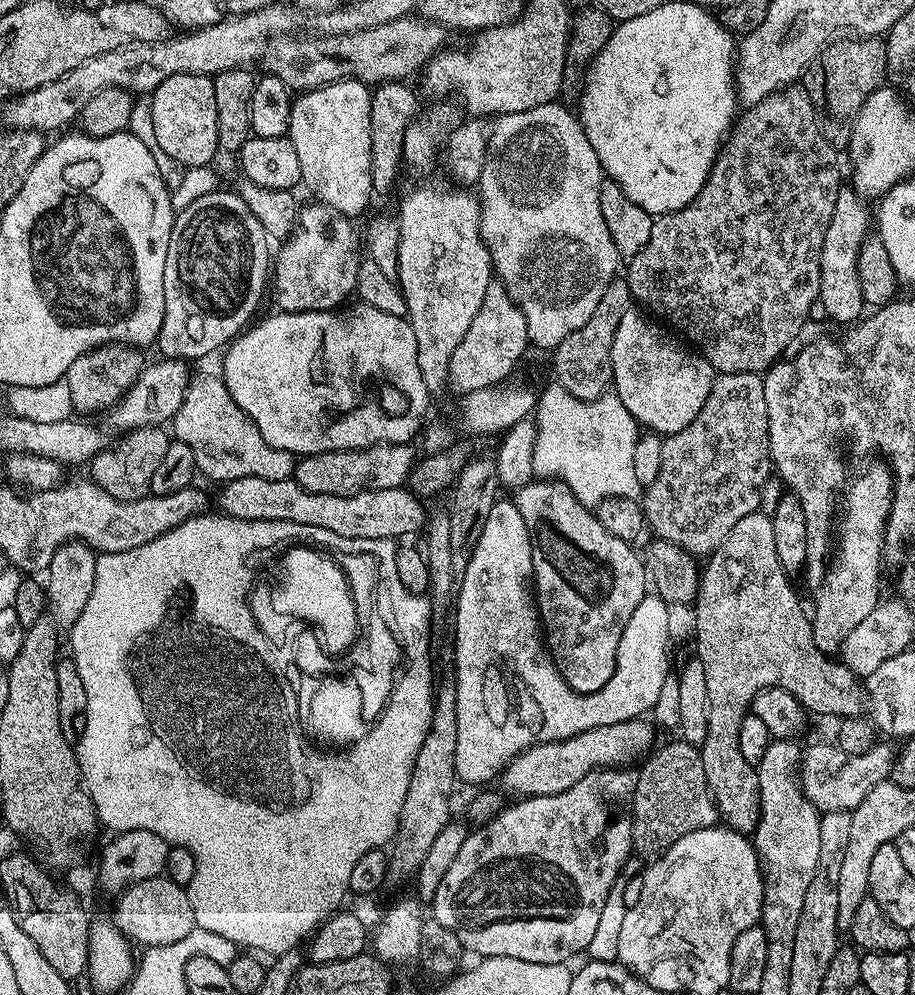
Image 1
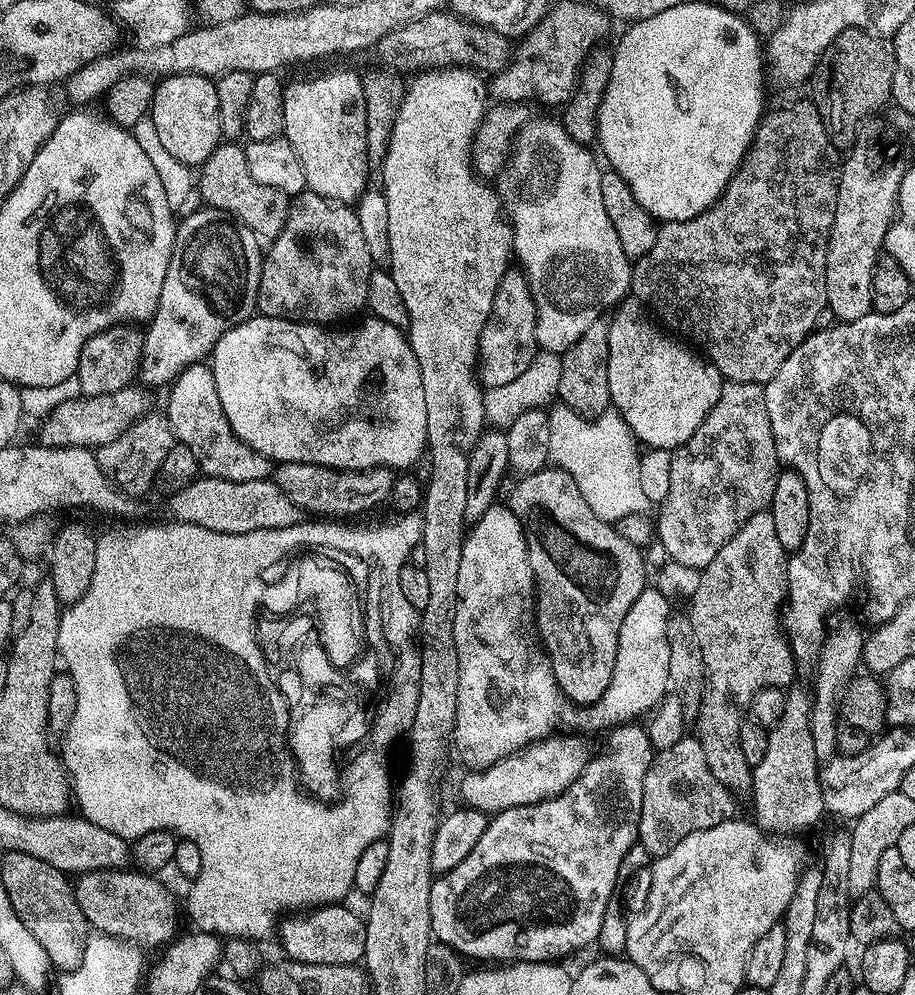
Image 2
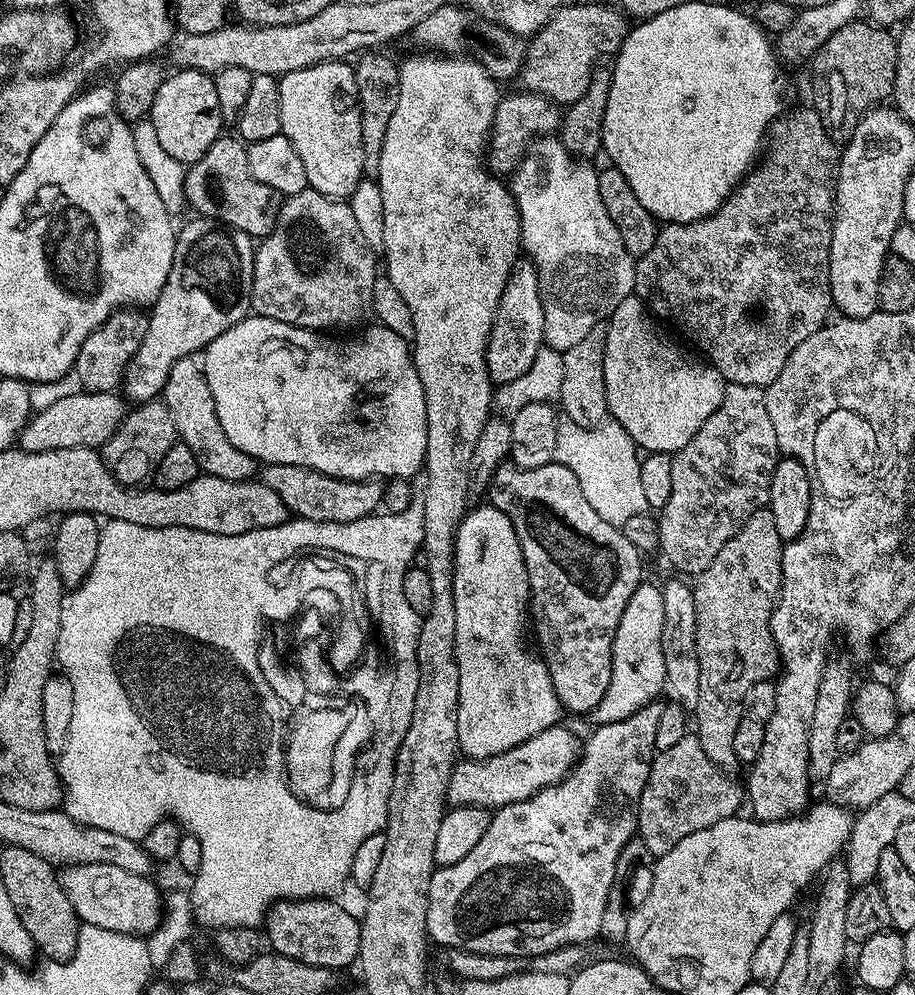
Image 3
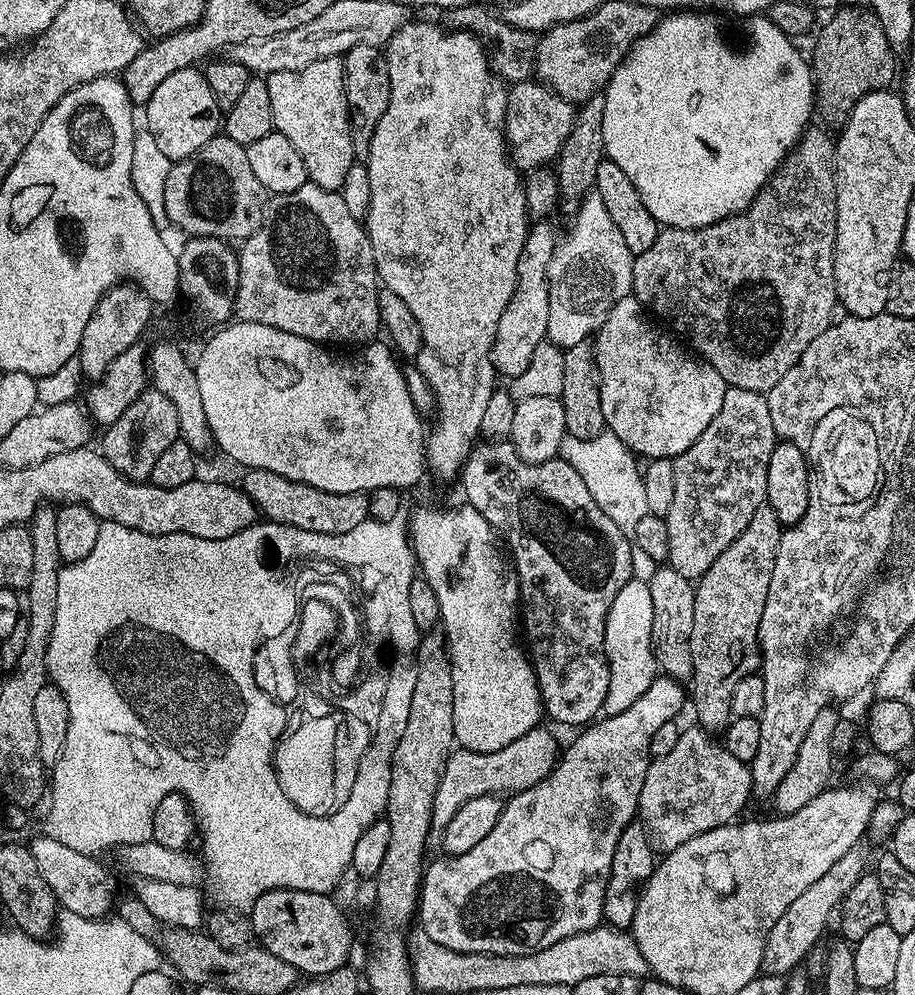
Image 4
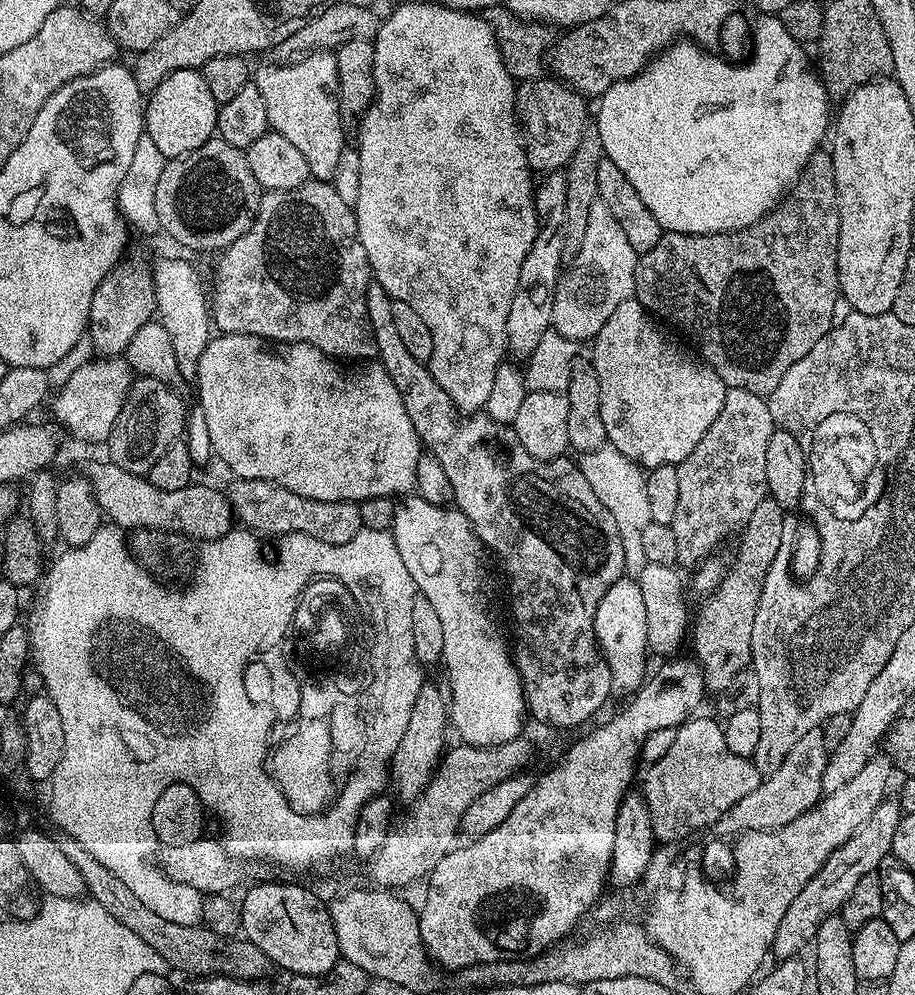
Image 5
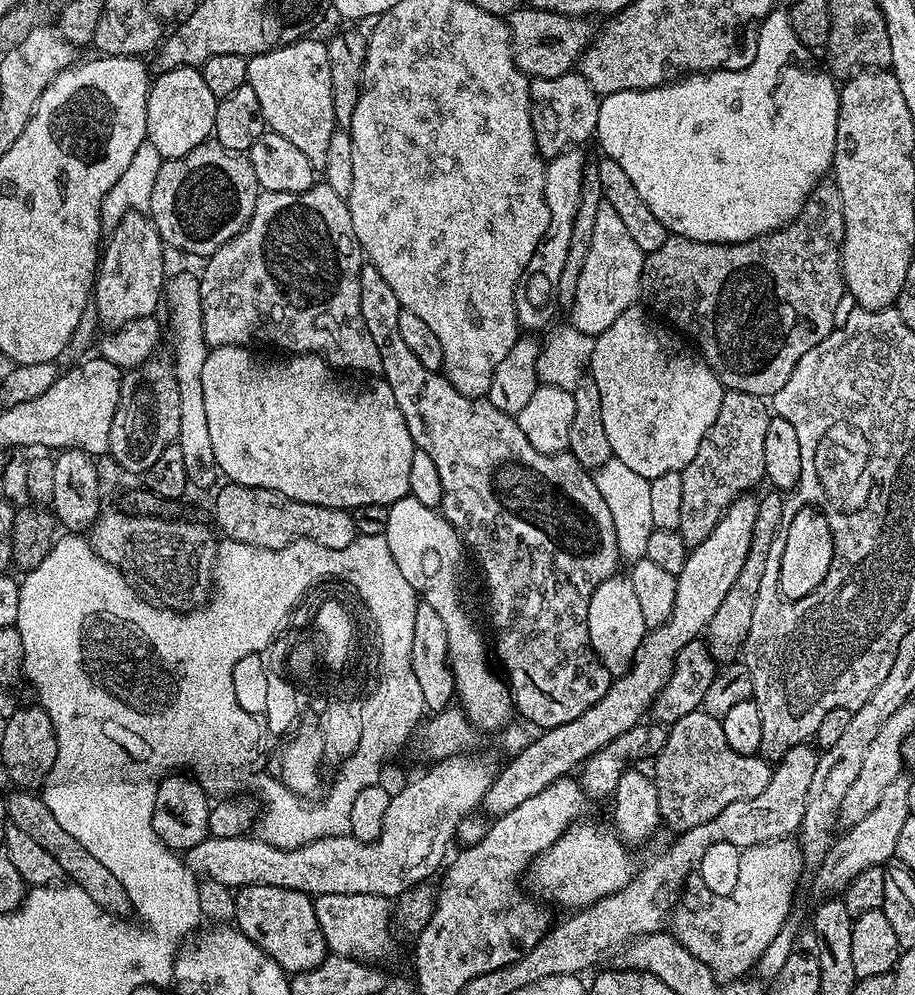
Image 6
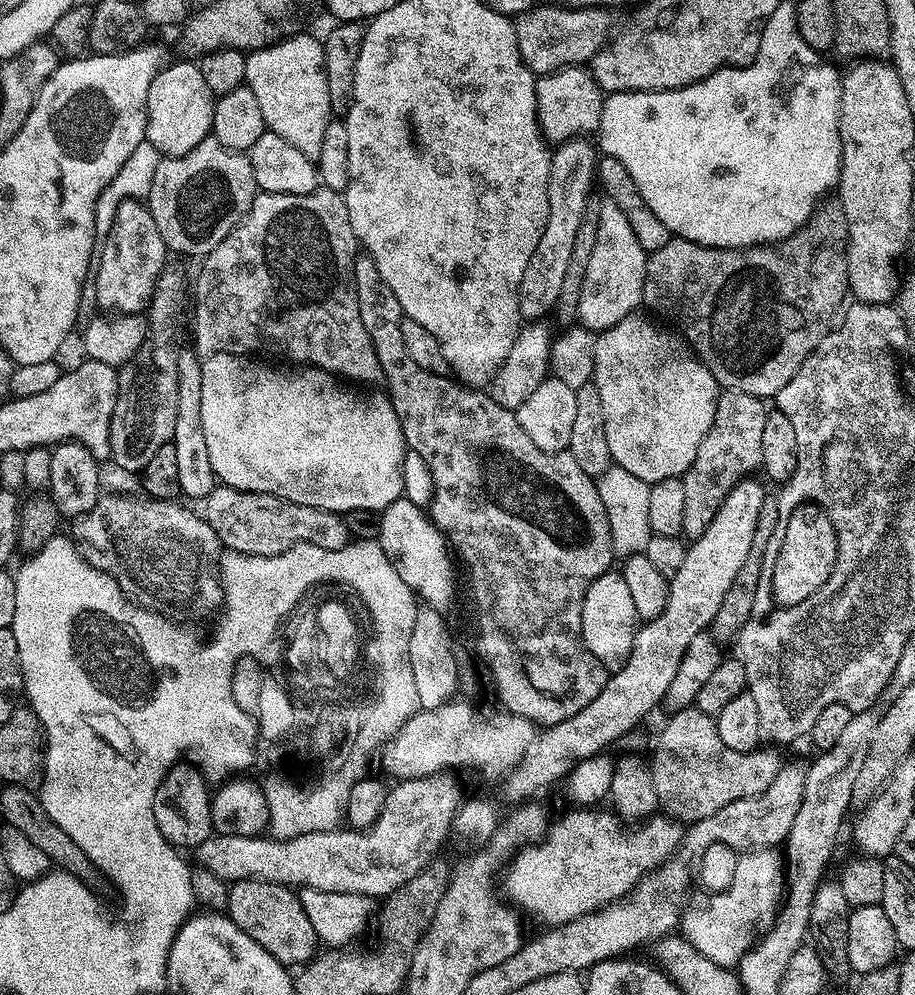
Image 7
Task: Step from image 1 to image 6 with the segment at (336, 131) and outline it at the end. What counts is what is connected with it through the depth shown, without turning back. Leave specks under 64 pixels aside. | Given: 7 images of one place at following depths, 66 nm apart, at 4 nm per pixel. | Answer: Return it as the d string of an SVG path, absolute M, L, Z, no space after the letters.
M301 38L251 57L248 61L248 85L258 94L262 118L271 131L294 142L313 168L323 169L330 138L338 131L334 114L334 94L330 90L330 58L323 39Z

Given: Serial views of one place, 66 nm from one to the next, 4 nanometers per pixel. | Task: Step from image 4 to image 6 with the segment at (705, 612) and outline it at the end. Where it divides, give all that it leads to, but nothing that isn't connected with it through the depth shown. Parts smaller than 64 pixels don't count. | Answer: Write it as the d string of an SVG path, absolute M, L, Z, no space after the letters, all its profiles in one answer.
M768 490L765 496L759 497L758 518L754 518L750 554L746 554L746 562L742 565L738 578L734 578L734 586L730 586L726 598L722 598L722 606L718 606L714 618L710 618L708 623L706 643L717 665L723 666L735 661L744 647L744 639L750 630L750 618L754 618L754 602L758 602L758 582L762 582L762 574L766 571L766 558L770 555L770 542L774 542L774 538L781 535L782 525L786 520L784 500L780 496L783 495L779 491Z

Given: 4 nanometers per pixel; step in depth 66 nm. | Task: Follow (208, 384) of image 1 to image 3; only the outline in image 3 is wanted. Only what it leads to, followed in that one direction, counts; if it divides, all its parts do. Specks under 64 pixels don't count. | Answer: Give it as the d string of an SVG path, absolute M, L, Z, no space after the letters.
M187 356L174 362L168 381L164 384L162 399L170 410L170 418L174 418L179 443L194 450L194 458L198 458L201 473L227 480L250 480L257 475L256 459L238 450L238 446L226 438L226 430L222 430L218 422L214 398L204 377L201 361L196 356Z

